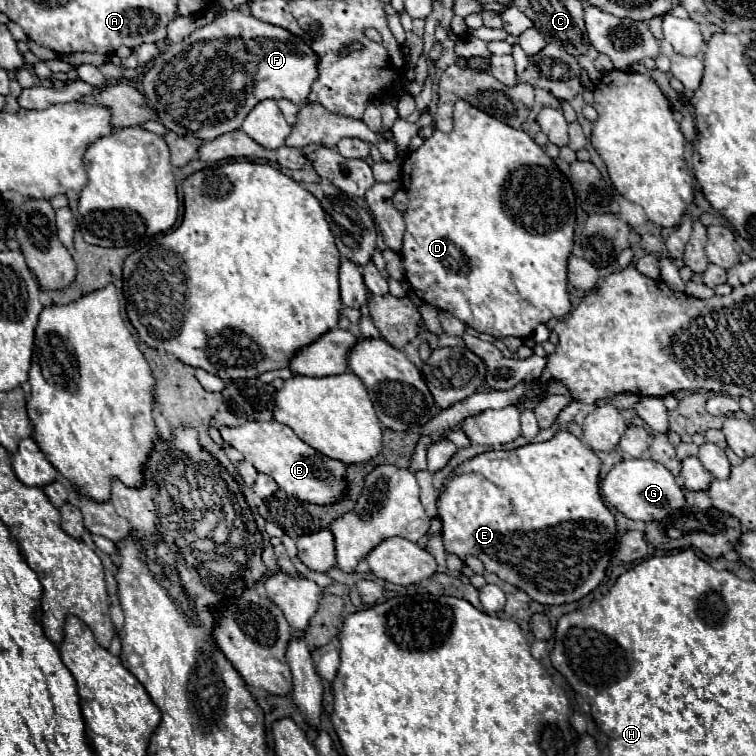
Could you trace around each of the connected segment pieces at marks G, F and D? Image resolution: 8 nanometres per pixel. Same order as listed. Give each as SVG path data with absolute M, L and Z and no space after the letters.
M625 458L619 464L615 464L603 478L601 492L605 502L629 520L661 520L685 504L683 490L677 486L673 474L665 466L649 458Z
M213 6L215 20L199 30L195 30L189 38L177 44L169 44L165 52L161 52L155 60L151 60L141 76L143 94L149 106L157 112L159 122L175 132L175 134L191 134L199 140L215 140L225 132L239 130L249 110L265 98L273 100L291 100L297 106L303 106L311 84L317 78L317 56L305 46L305 42L279 26L269 26L253 18L241 10L223 10Z
M457 100L455 116L453 116L453 130L451 132L435 130L431 138L427 138L419 150L407 154L401 166L401 184L409 196L409 204L407 204L407 210L403 212L407 230L405 230L403 246L399 250L399 258L405 270L407 282L411 284L417 298L421 298L425 304L431 304L437 310L449 312L455 318L459 318L463 324L471 326L473 330L489 334L499 340L509 338L509 336L531 338L537 324L547 322L551 318L563 318L571 310L571 302L567 294L567 258L571 256L571 248L573 248L575 196L573 196L573 188L567 182L567 178L561 174L555 162L547 158L543 148L535 144L535 140L529 134L503 124L501 120L481 112L479 108L471 106L465 100Z

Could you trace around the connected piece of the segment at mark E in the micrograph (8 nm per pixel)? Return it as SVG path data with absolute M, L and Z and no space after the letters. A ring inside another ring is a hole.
M559 430L551 440L547 442L533 442L533 444L525 444L519 446L515 450L491 450L491 452L483 452L463 464L459 464L451 476L447 478L439 498L437 498L437 508L439 508L439 520L441 520L441 536L443 536L443 544L445 544L445 552L447 554L455 554L459 560L465 560L467 556L477 556L487 572L497 574L501 580L521 588L523 592L527 592L533 600L537 600L539 604L567 604L567 602L575 602L579 598L583 598L585 594L589 594L593 588L599 586L599 582L605 578L605 570L609 566L609 560L613 556L615 550L615 518L613 514L607 510L607 506L603 504L601 496L599 496L599 470L601 470L601 460L597 458L597 454L587 448L577 436L573 436L571 432L563 432Z

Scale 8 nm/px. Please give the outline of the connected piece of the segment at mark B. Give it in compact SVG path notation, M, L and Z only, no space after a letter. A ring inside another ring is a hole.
M275 420L271 422L245 422L235 428L221 426L219 428L223 440L243 454L243 460L255 466L257 472L271 476L281 490L293 494L299 500L307 500L311 504L333 504L345 490L343 474L345 464L339 460L323 458L317 450L305 444L289 426L283 426ZM327 470L331 472L331 480L327 478Z

